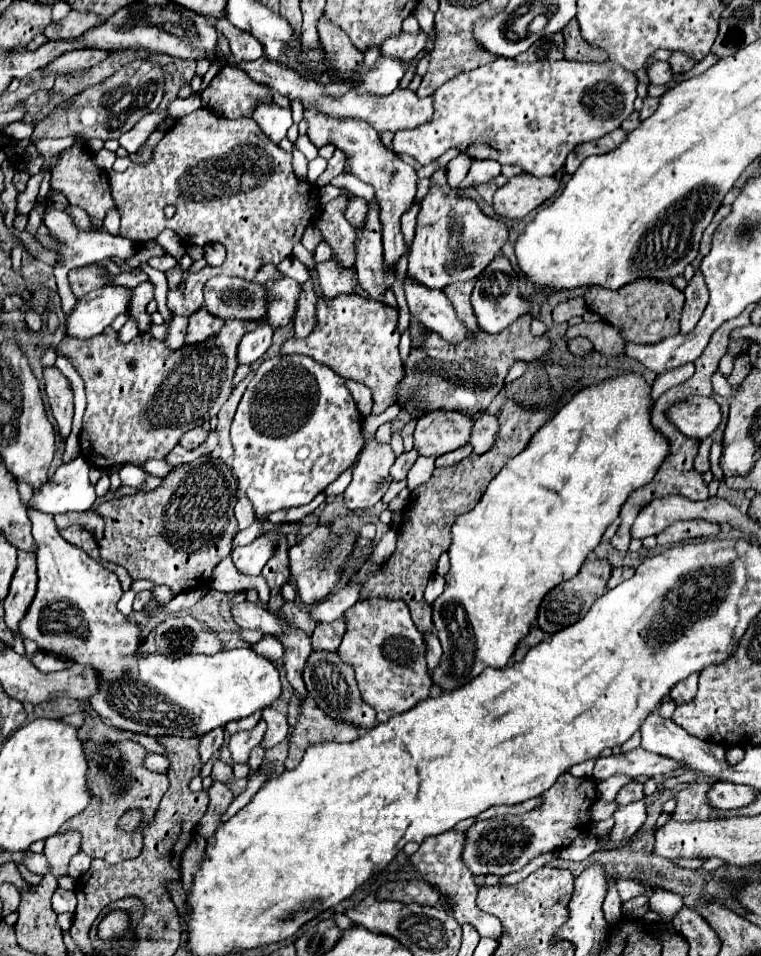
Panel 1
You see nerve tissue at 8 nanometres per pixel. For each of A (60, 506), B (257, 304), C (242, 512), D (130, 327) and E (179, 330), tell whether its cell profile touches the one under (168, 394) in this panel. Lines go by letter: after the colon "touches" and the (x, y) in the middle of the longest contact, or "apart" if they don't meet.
A: touches (85, 460)
B: touches (243, 319)
C: apart
D: touches (127, 341)
E: touches (172, 348)

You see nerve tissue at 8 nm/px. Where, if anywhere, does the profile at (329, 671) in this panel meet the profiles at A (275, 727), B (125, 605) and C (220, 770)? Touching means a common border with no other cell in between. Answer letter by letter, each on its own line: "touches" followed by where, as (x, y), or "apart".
A: apart
B: apart
C: apart

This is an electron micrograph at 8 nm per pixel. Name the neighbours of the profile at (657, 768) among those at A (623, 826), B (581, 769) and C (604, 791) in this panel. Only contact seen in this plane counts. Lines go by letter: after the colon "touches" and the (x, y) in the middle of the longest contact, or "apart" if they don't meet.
A: apart
B: touches (593, 768)
C: touches (615, 775)

